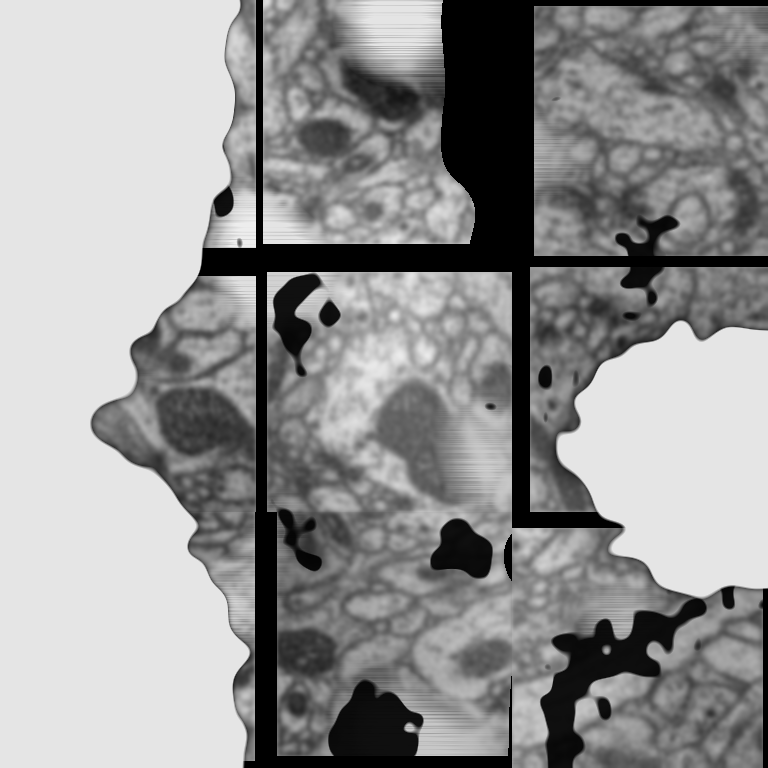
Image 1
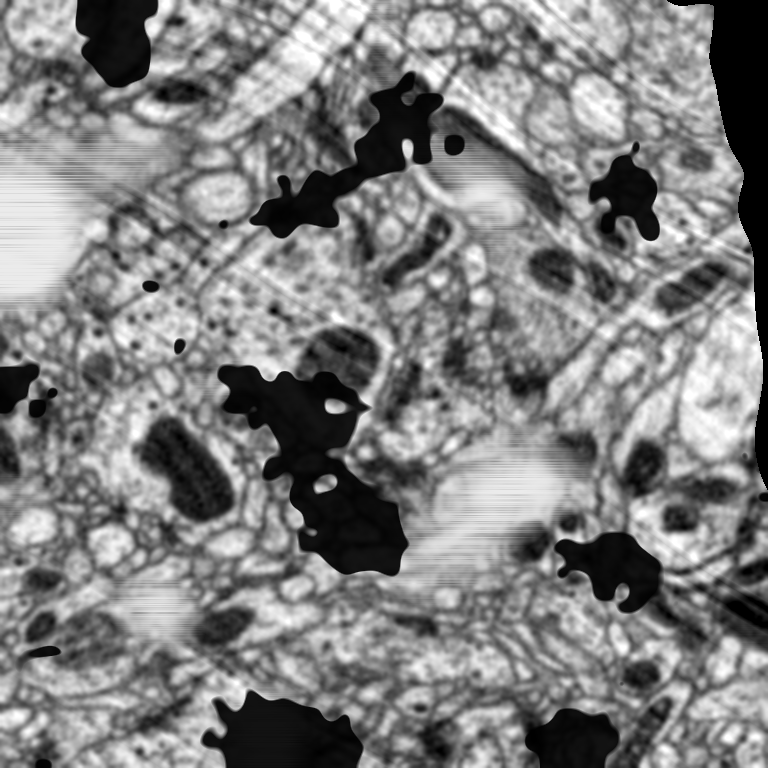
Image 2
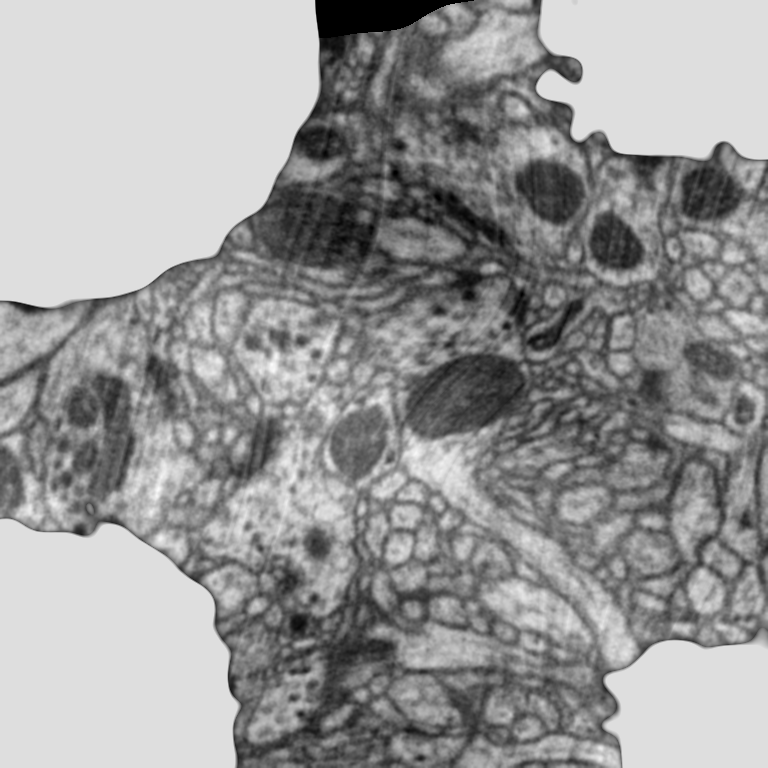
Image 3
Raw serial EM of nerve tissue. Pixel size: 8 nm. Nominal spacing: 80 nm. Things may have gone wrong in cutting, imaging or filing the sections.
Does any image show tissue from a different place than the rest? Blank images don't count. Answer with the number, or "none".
none

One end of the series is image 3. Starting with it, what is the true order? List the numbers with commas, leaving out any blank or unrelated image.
3, 2, 1

